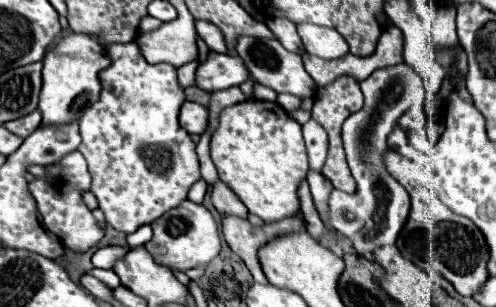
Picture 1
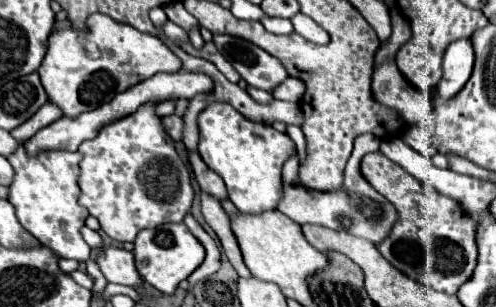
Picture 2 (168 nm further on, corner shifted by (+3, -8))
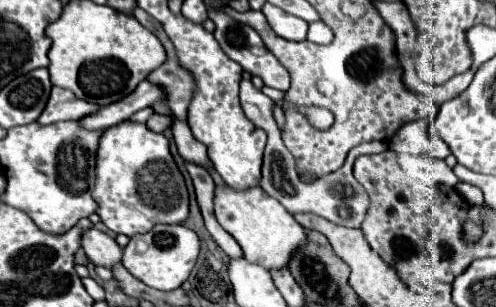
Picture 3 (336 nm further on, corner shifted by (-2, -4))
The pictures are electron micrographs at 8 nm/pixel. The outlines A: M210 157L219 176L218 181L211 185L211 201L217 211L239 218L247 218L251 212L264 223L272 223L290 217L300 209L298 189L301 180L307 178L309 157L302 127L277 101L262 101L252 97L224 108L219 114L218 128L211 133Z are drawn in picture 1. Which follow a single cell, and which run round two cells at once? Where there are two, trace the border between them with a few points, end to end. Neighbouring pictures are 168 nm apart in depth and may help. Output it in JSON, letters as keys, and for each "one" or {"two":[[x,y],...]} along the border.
{"A":{"two":[[218,179],[229,187],[249,212]]}}

